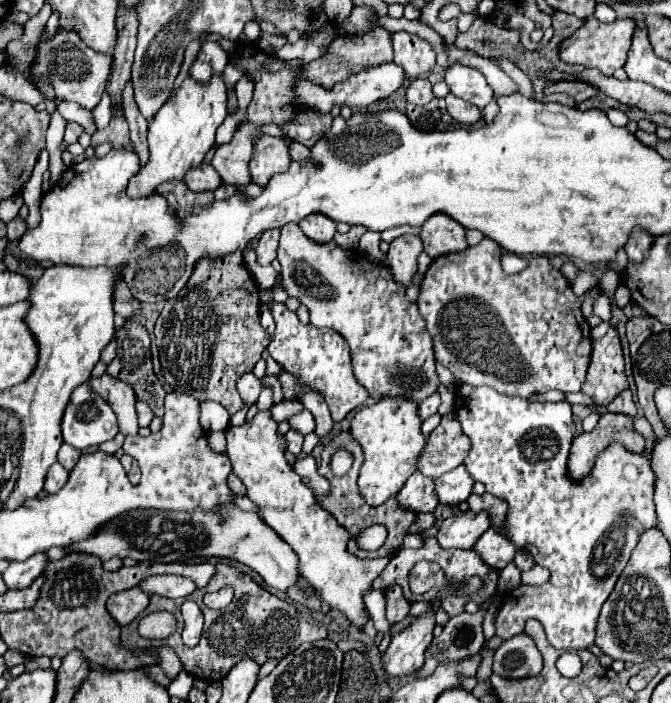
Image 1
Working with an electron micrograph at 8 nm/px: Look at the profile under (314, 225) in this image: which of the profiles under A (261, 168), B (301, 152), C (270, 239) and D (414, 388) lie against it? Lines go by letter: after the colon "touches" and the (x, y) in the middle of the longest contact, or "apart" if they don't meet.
A: apart
B: apart
C: apart
D: touches (310, 238)

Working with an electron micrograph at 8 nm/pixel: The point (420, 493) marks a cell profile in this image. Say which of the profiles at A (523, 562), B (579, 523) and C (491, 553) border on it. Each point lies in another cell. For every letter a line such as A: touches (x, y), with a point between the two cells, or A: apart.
A: apart
B: apart
C: apart

